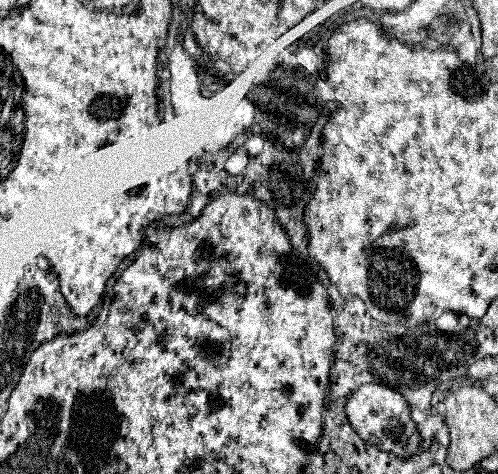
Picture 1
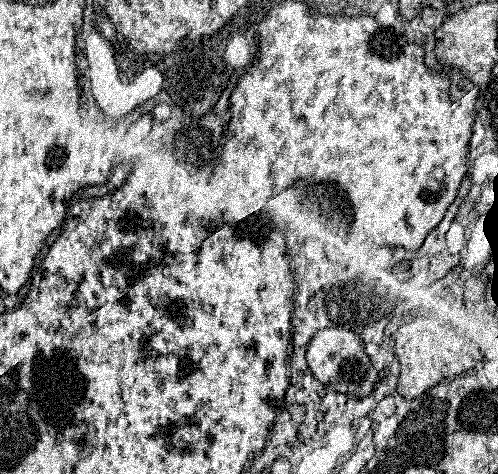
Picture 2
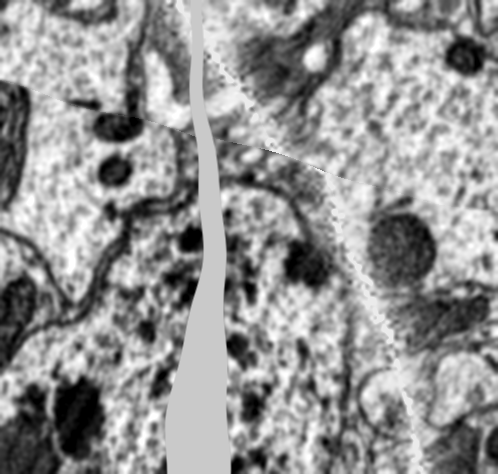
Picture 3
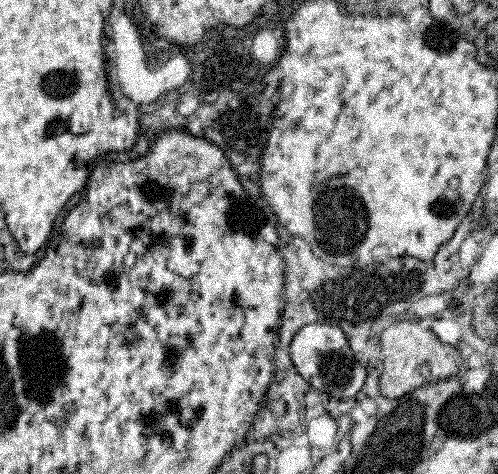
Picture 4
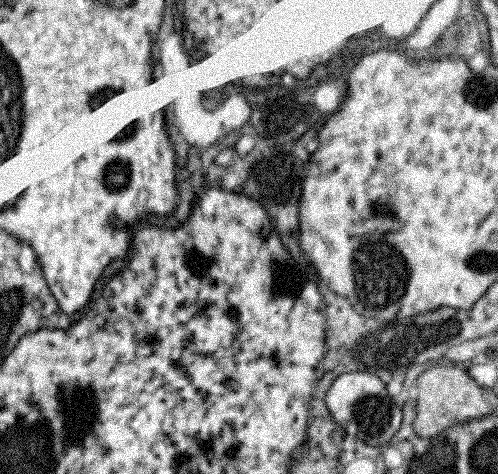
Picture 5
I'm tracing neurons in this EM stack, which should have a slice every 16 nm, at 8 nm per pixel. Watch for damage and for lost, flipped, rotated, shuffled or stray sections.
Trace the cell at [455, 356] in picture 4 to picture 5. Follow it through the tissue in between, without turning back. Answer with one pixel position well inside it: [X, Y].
[447, 396]

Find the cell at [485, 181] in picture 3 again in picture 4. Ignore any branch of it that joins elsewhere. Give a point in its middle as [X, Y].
[386, 105]

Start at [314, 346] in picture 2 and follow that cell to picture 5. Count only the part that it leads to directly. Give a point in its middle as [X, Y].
[359, 401]

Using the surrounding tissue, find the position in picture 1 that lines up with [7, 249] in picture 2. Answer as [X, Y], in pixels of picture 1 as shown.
[80, 272]

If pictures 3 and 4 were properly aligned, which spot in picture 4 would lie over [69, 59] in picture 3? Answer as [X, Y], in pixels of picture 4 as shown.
[49, 26]

